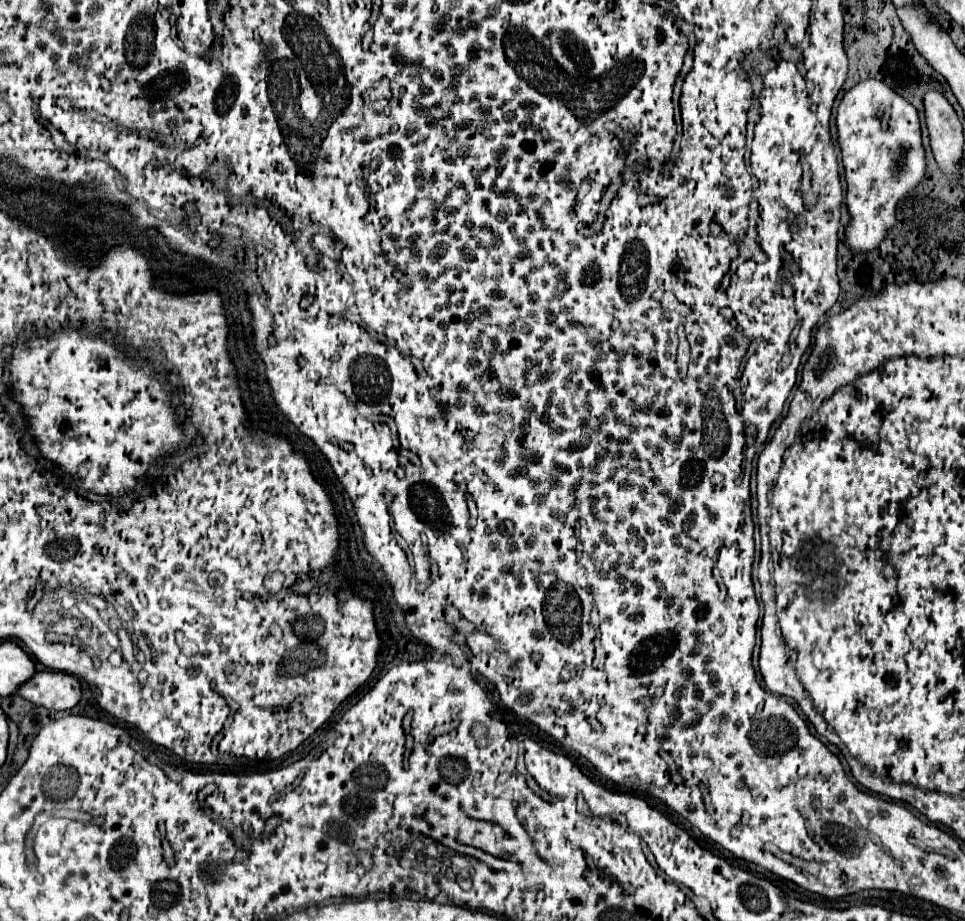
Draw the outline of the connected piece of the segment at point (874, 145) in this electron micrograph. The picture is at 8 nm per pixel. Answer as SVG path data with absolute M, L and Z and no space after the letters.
M866 79L844 93L836 125L848 185L846 205L852 217L846 227L846 241L854 253L868 251L878 247L884 235L896 225L896 203L924 177L926 161L918 113L886 83Z

